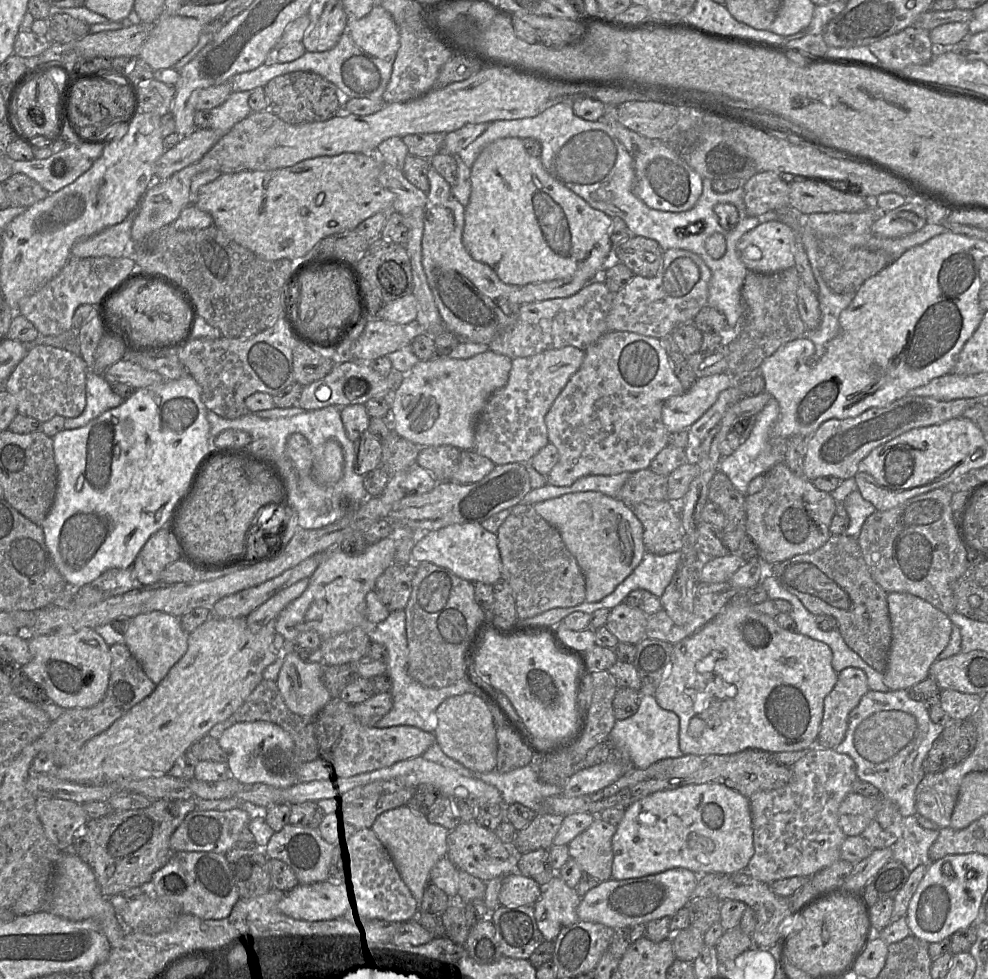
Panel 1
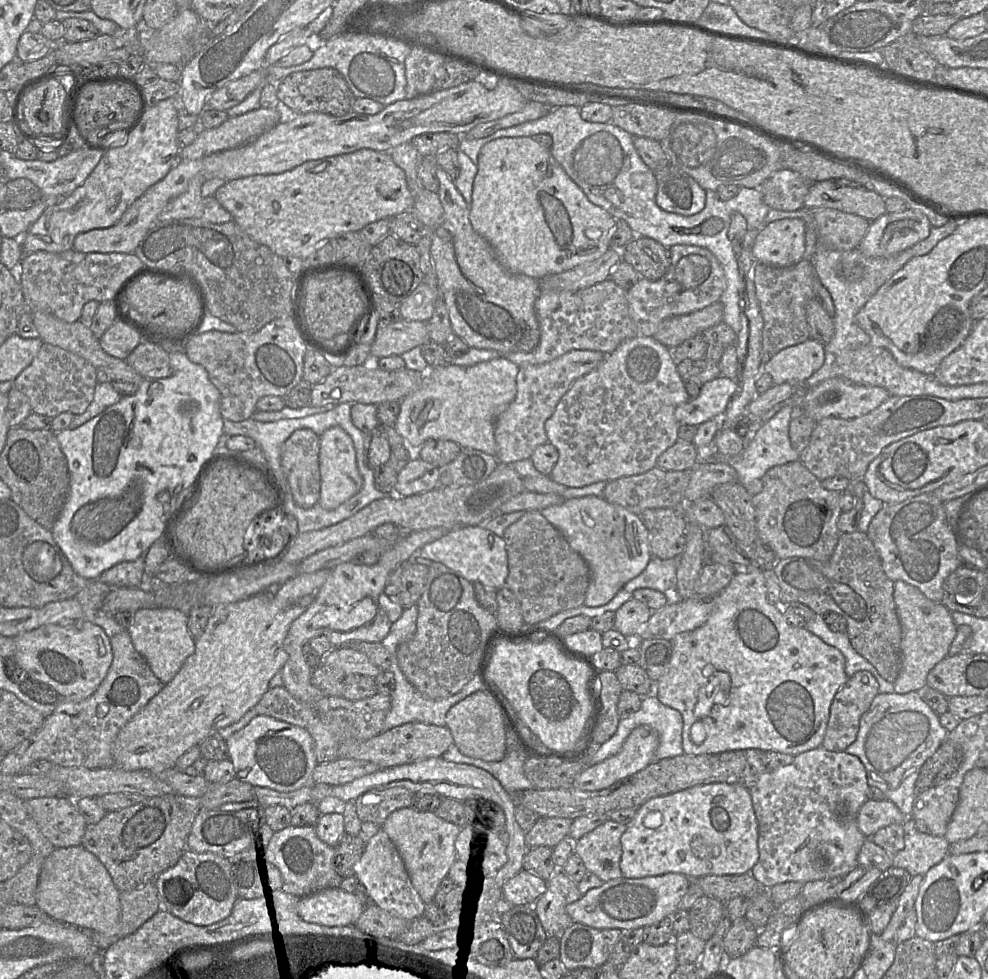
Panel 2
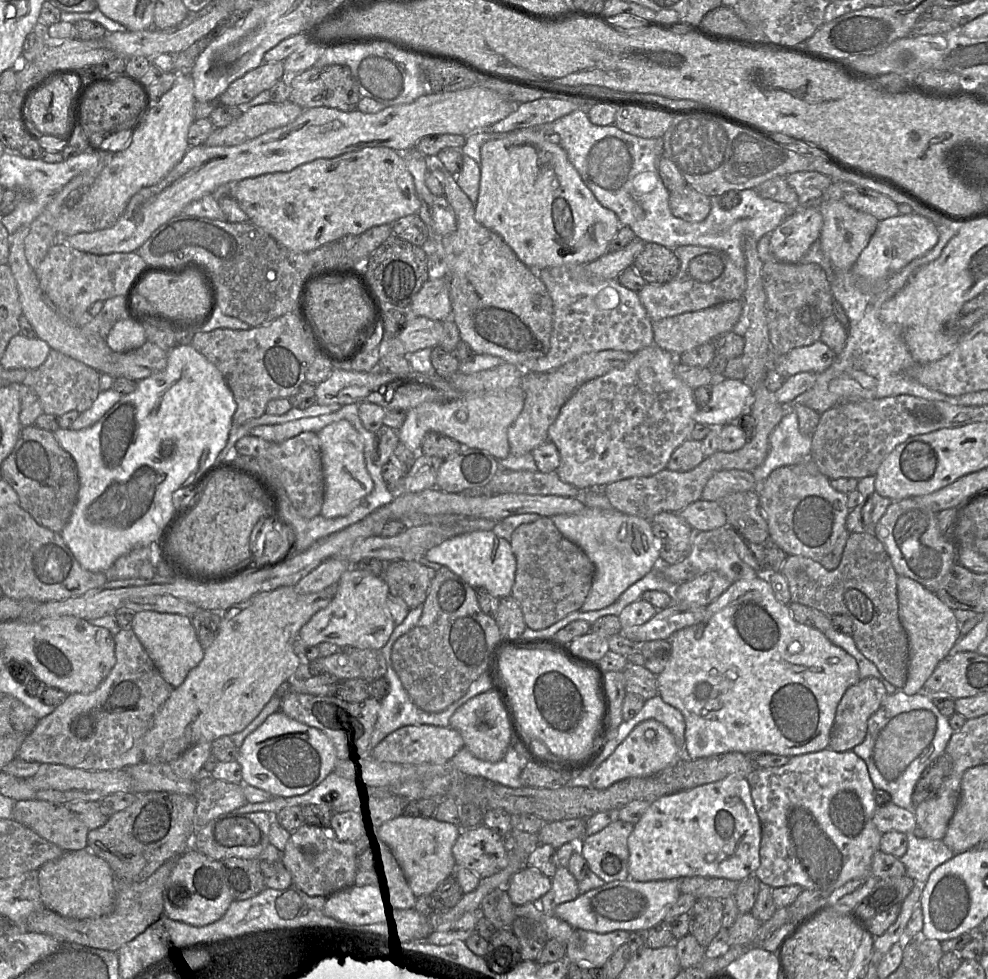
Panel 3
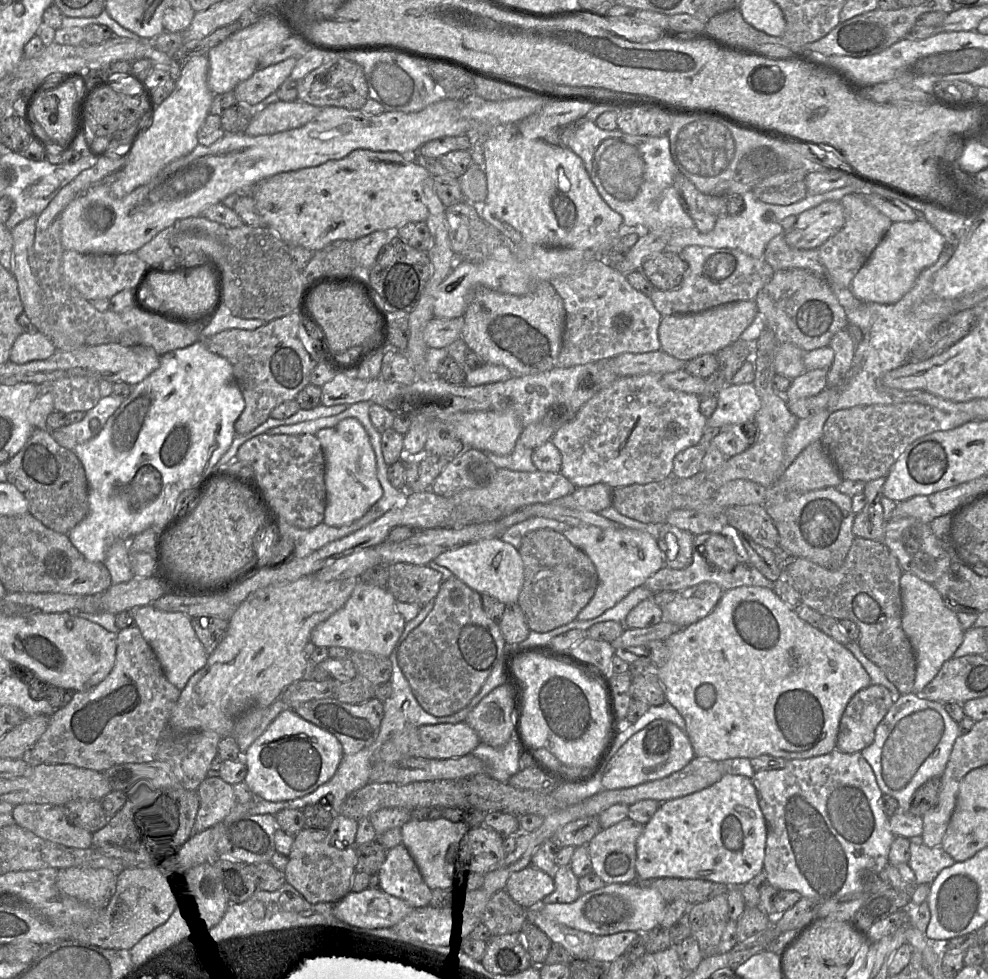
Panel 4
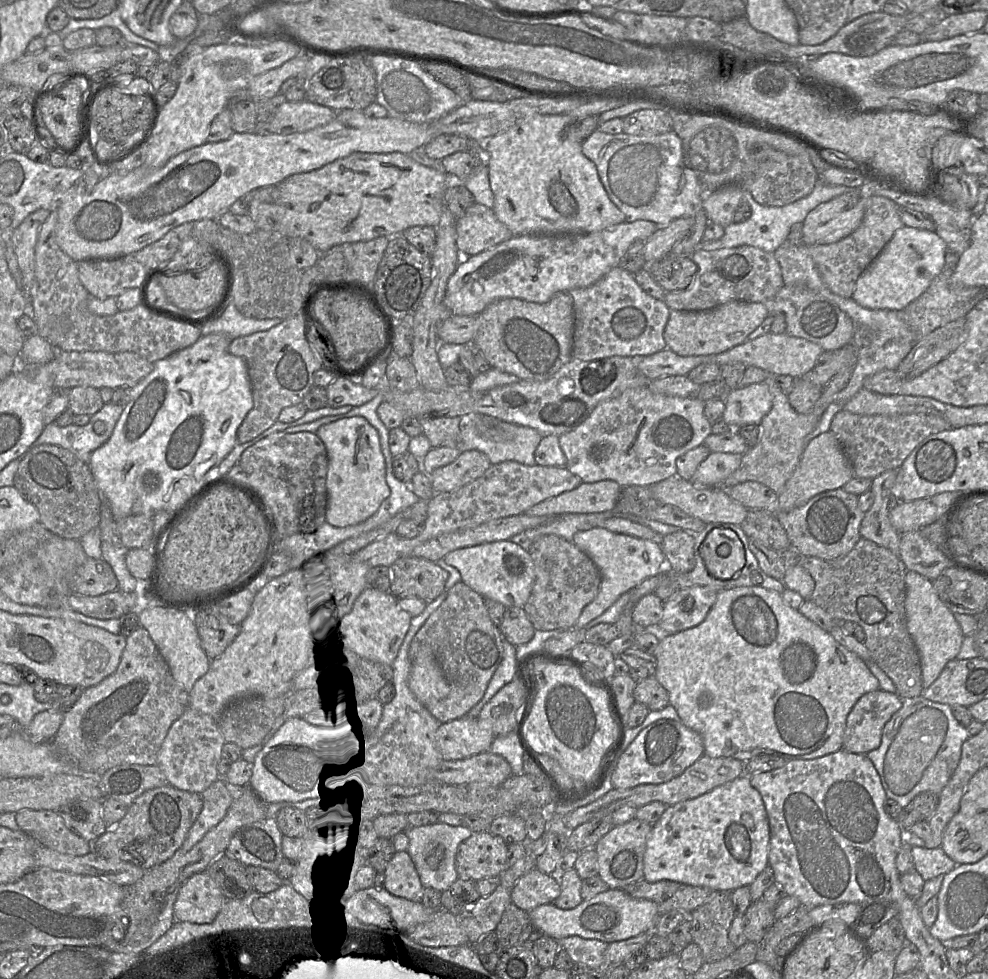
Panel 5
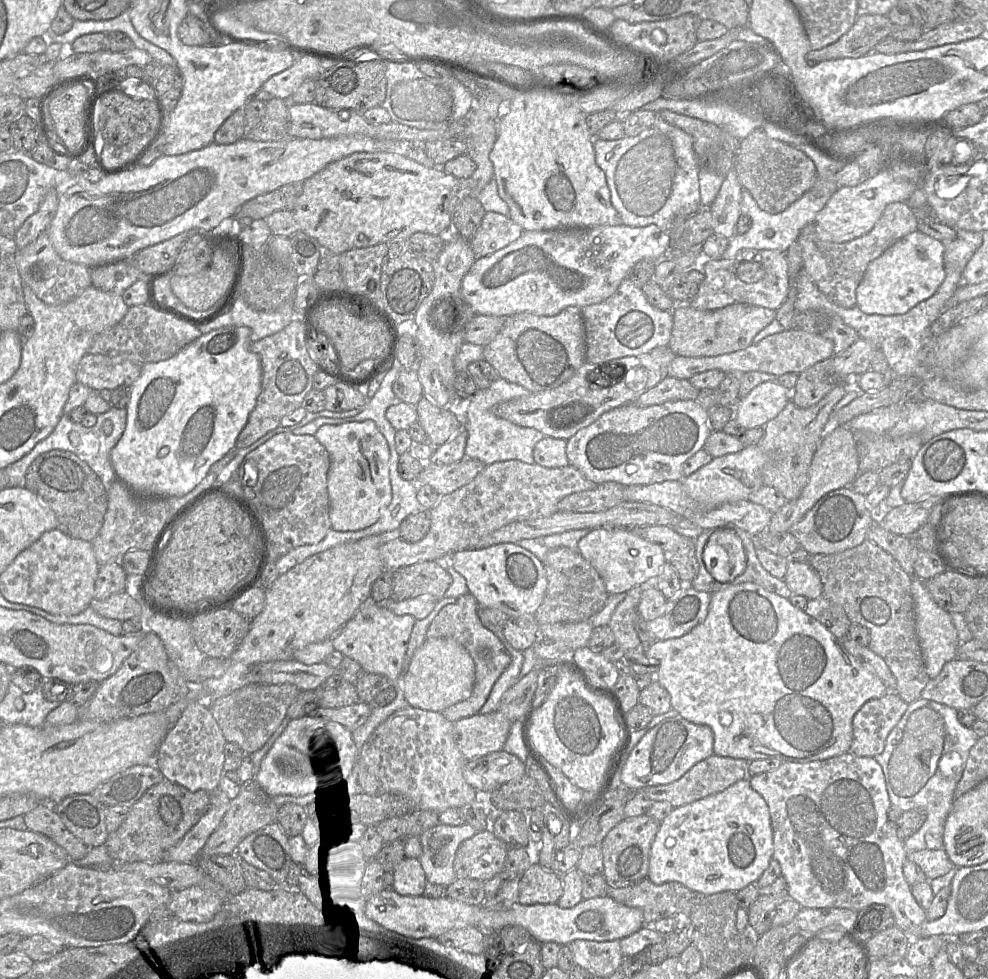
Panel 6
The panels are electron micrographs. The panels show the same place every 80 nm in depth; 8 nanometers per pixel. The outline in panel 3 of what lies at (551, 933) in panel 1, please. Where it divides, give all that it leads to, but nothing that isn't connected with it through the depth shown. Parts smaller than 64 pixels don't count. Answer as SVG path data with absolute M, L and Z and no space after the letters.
M558 867L551 879L551 889L538 901L541 909L547 915L555 915L555 909L559 904L572 901L580 895L579 881L567 867Z

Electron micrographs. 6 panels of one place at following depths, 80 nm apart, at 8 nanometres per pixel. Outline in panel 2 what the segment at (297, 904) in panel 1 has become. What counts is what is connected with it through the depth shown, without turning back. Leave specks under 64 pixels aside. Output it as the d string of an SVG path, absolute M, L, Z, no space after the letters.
M336 886L305 895L298 909L308 921L345 925L356 923L368 904L369 896L362 887L350 891Z

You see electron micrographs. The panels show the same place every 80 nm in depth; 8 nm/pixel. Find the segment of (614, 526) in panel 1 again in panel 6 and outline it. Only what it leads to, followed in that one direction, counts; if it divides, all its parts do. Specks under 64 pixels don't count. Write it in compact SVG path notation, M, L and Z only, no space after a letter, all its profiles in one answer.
M624 528L591 529L579 540L578 552L598 572L609 595L627 593L633 587L654 582L667 561L658 544Z

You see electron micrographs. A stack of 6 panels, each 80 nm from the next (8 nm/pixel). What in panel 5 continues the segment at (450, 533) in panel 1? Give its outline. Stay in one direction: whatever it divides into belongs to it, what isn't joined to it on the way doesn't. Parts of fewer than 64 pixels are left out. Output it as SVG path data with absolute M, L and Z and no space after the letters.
M510 540L457 549L443 561L457 569L461 581L484 599L497 601L505 608L523 608L529 599L535 580L534 564L528 551Z

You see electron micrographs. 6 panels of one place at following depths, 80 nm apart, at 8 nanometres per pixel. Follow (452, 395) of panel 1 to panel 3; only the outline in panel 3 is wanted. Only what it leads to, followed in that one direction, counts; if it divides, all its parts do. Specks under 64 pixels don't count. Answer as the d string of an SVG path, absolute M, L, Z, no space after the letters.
M510 363L473 374L455 373L448 380L461 392L457 400L424 402L406 412L406 419L397 431L400 442L413 453L419 453L428 432L437 432L459 442L463 448L487 451L496 460L510 455L507 431L523 409L521 380L524 371Z

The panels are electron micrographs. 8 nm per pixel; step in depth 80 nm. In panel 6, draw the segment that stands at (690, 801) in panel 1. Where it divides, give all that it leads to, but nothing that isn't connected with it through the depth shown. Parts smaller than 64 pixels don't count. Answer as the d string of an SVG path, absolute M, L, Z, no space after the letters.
M749 777L727 789L674 808L661 822L652 842L647 878L655 884L679 882L704 895L739 891L756 882L769 866L774 851L768 805L749 783Z

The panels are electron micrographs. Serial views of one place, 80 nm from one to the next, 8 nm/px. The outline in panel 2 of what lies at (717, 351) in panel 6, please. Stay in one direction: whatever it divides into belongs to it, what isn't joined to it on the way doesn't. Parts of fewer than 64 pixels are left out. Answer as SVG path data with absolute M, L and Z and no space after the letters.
M717 302L690 314L665 319L652 337L673 349L685 340L702 334L722 321L724 321L724 307Z

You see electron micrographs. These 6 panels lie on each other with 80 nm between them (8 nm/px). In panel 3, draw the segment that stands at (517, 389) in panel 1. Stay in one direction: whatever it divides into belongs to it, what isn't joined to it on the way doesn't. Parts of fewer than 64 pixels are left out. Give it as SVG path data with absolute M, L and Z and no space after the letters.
M617 350L590 352L544 373L526 372L522 375L521 388L524 393L524 405L516 420L509 426L507 438L509 456L522 456L544 444L548 439L548 429L552 425L562 406L572 394L586 381L600 377L613 369L623 368L634 353Z

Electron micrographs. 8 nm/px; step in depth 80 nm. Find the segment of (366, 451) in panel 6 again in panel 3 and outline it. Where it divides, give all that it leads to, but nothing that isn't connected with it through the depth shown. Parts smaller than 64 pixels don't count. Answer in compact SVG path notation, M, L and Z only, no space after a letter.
M347 420L332 423L317 433L321 448L324 477L324 499L321 515L332 519L348 515L374 488L363 452L363 442L353 425Z

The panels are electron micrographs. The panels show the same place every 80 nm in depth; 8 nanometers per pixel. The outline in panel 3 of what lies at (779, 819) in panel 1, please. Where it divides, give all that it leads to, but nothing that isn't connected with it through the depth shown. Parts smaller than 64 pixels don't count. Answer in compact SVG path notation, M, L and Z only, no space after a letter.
M824 749L819 752L807 753L790 757L789 762L775 768L756 768L747 776L751 797L761 825L760 865L754 875L762 885L778 888L789 885L799 885L803 889L815 890L822 894L830 894L851 880L872 875L872 859L876 851L880 850L882 833L873 822L873 815L877 808L873 796L874 785L870 779L865 761L852 751L835 752Z

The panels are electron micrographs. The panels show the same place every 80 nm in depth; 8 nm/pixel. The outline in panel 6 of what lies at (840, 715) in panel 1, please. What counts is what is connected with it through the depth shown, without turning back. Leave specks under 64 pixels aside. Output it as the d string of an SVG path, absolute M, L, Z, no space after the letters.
M894 691L865 702L852 720L853 740L849 752L859 757L880 754L890 731L899 722L908 704Z

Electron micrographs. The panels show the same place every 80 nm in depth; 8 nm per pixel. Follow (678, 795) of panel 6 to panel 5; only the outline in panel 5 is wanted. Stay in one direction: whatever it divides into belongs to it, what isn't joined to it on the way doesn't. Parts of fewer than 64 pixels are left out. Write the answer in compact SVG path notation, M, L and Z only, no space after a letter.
M706 755L700 757L679 776L660 784L642 784L630 789L611 789L597 800L579 807L563 817L563 823L569 830L574 830L595 817L612 814L624 805L641 807L654 801L668 806L701 796L714 788L746 775L745 762L732 757L712 758Z

